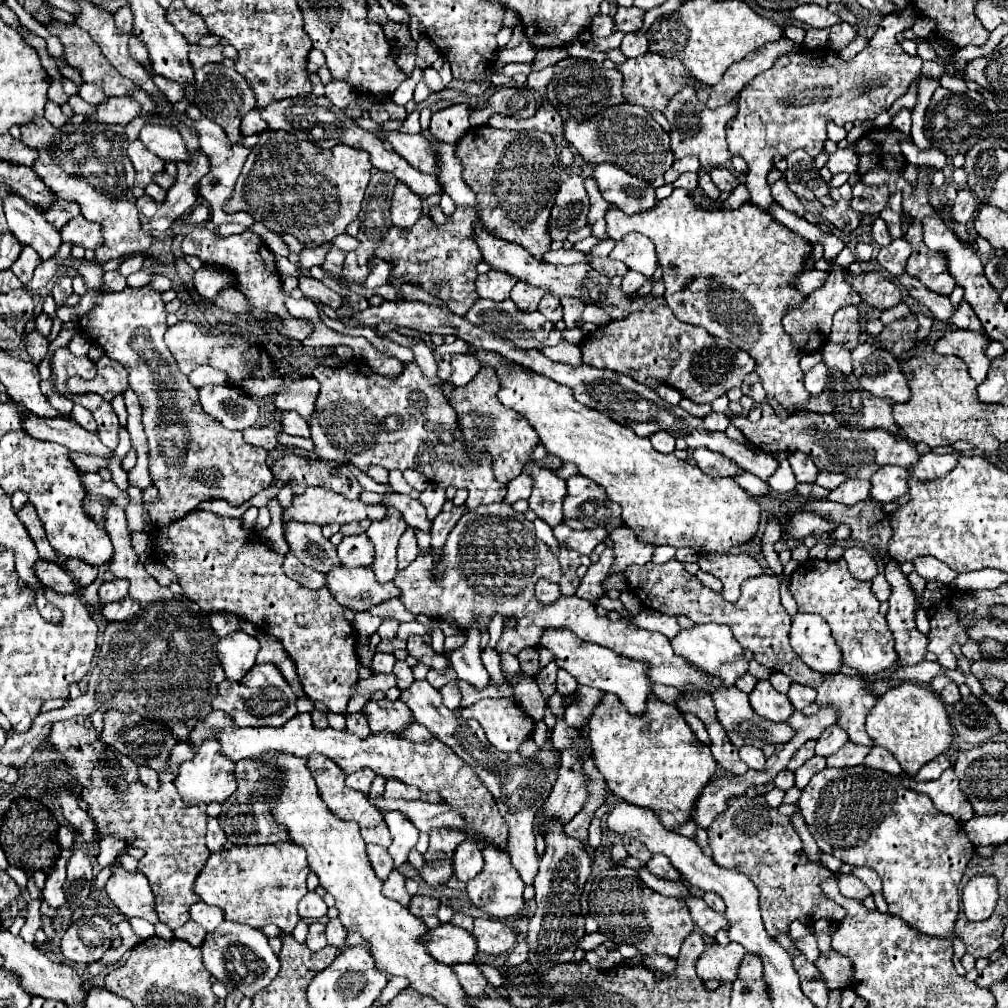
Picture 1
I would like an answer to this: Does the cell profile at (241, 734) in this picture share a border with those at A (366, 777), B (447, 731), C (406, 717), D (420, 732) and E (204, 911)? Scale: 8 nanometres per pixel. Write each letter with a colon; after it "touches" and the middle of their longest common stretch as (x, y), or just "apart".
A: touches (363, 767)
B: touches (481, 782)
C: touches (385, 731)
D: touches (415, 741)
E: apart

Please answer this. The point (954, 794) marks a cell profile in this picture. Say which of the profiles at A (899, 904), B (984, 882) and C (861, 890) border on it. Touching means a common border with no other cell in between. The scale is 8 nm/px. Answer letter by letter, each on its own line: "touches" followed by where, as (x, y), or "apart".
A: touches (931, 800)
B: apart
C: apart

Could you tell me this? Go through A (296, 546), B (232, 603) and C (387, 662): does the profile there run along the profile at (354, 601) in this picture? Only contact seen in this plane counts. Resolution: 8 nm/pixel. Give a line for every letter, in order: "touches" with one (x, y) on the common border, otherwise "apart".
A: touches (332, 568)
B: touches (334, 597)
C: apart

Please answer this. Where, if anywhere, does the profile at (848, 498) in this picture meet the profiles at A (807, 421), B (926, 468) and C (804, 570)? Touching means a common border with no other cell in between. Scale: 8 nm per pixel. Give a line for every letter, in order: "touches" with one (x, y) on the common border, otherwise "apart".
A: touches (859, 479)
B: apart
C: apart

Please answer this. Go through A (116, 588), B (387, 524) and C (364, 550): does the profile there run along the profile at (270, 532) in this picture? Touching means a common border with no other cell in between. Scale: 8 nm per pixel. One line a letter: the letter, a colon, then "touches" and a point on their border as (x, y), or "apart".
A: apart
B: apart
C: apart

